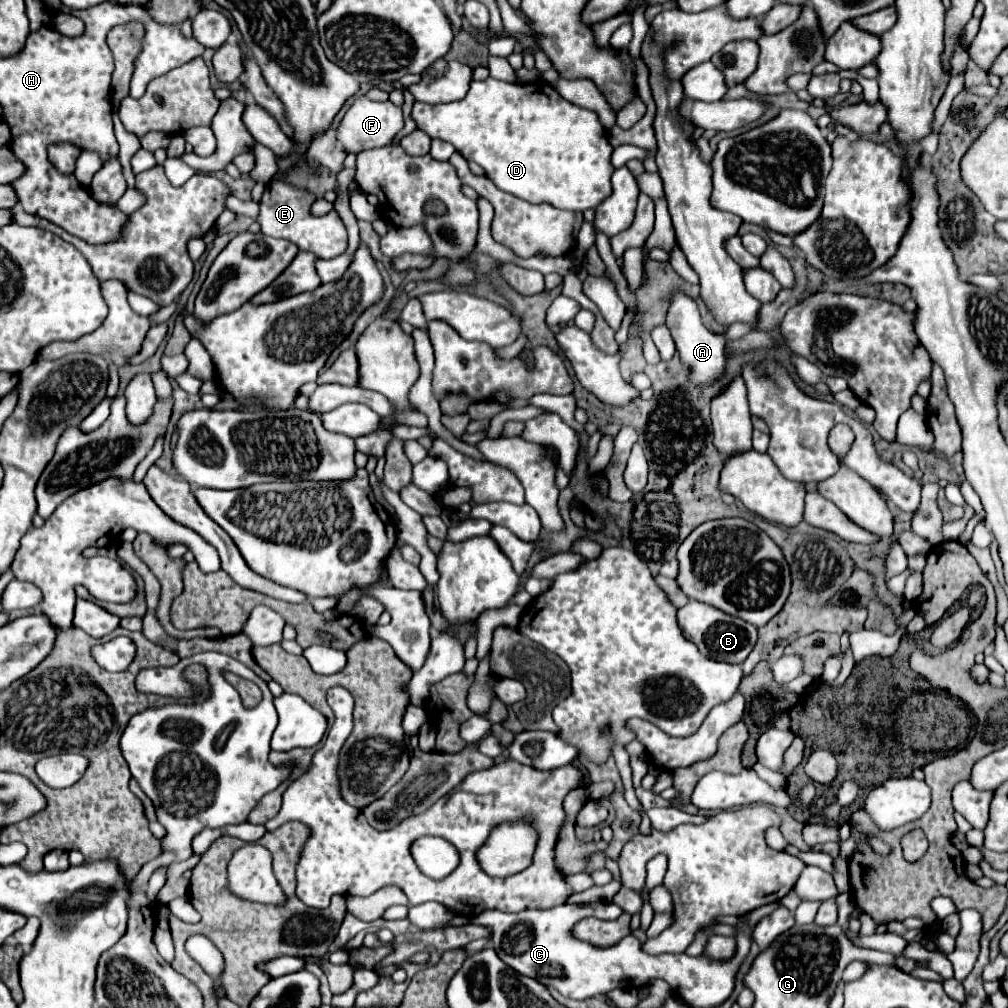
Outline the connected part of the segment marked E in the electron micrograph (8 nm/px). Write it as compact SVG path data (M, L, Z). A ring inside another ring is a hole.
M269 182L265 186L265 194L259 202L261 210L257 216L257 222L261 224L261 232L273 238L283 238L291 240L293 244L299 246L299 250L311 250L319 258L337 258L345 254L347 250L347 230L335 210L331 210L325 216L311 216L309 206L315 200L315 196L293 188L283 182Z

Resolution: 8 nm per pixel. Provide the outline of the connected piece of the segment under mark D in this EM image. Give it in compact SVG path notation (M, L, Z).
M487 78L483 82L473 80L467 96L457 102L439 106L415 102L413 118L419 130L427 132L431 138L451 142L463 158L477 162L497 188L523 200L549 202L555 204L555 208L585 212L587 208L597 208L597 204L611 194L609 180L613 166L609 160L613 146L607 140L607 130L599 124L595 112L565 100L543 80L529 84L511 84L495 78Z

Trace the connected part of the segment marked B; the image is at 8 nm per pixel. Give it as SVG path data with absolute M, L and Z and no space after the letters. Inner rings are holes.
M689 600L687 606L677 610L677 622L679 622L683 636L687 640L691 640L705 658L711 658L717 662L743 664L757 640L757 628L753 624L749 624L745 620L737 620L735 616L729 616L713 606L707 606L703 602L695 602L695 600Z

